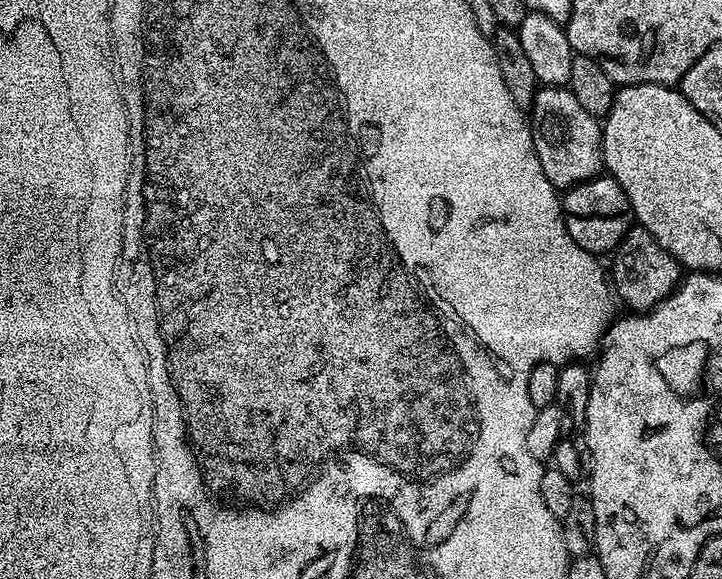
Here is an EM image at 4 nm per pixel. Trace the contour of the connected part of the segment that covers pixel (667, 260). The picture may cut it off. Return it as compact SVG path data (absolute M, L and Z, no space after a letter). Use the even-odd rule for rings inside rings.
M639 226L628 229L619 246L611 253L610 284L615 295L633 313L649 312L658 307L682 279L682 266L650 234L650 230Z

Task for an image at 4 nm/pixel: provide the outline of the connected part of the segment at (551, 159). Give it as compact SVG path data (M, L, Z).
M537 87L530 109L530 127L538 162L542 162L546 178L557 190L573 188L576 184L601 175L604 168L604 133L601 121L592 116L590 110L582 110L582 102L574 98L571 87Z

